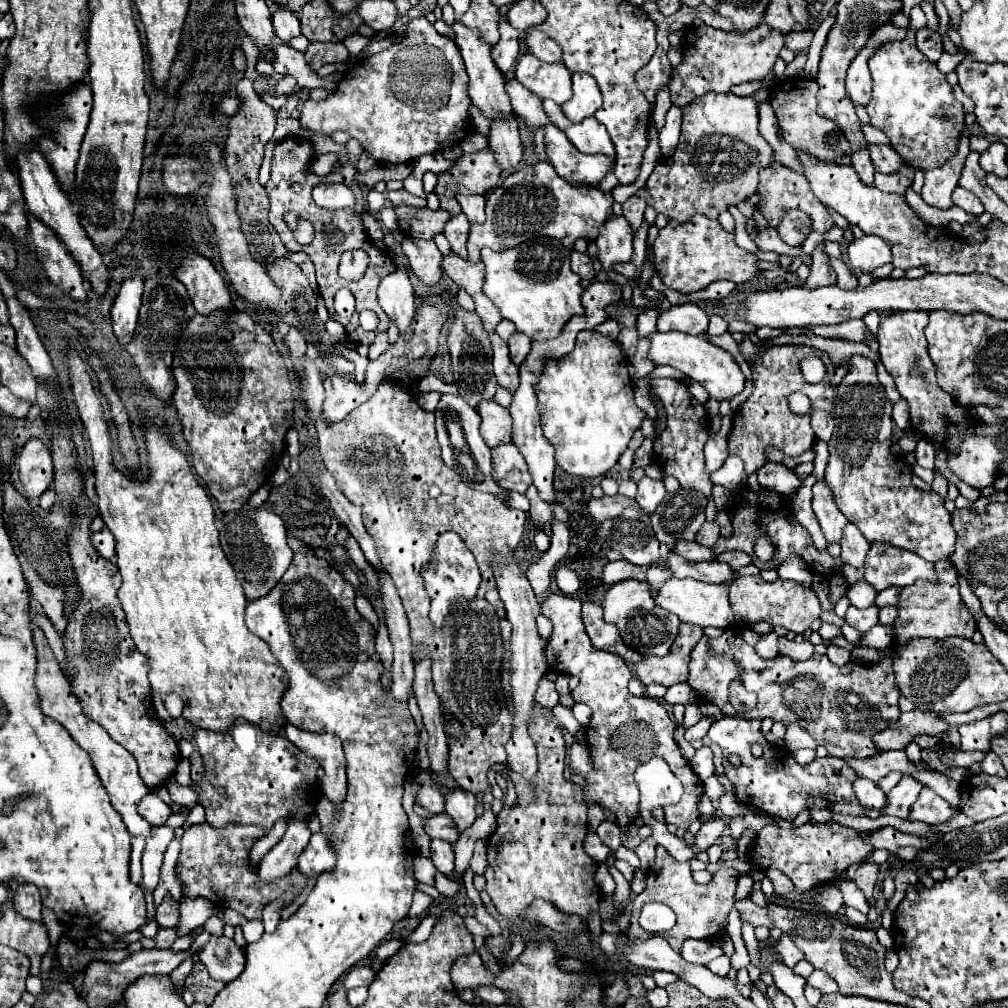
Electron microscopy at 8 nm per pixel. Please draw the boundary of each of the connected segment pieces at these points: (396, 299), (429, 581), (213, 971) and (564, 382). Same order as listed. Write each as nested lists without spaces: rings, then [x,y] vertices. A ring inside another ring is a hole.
[[[397,269],[387,275],[379,287],[379,305],[397,325],[401,339],[411,339],[413,335],[413,315],[415,315],[415,295],[405,269]]]
[[[455,533],[441,535],[433,557],[435,557],[433,563],[423,571],[423,579],[425,579],[425,591],[431,599],[429,617],[435,623],[435,627],[441,627],[441,623],[445,621],[445,617],[449,613],[449,603],[451,601],[459,601],[461,597],[465,597],[465,599],[475,597],[475,593],[479,589],[481,573],[479,573],[479,567],[477,567],[475,559],[473,559],[473,553],[465,547],[465,543],[461,543],[461,539]]]
[[[211,937],[197,955],[209,975],[223,983],[237,979],[245,967],[245,951],[227,937]]]
[[[581,331],[571,353],[559,359],[547,359],[533,389],[539,401],[537,411],[541,415],[543,433],[555,447],[555,461],[565,473],[575,477],[593,479],[605,475],[617,463],[619,455],[627,449],[633,431],[639,429],[645,419],[645,411],[633,401],[633,381],[627,373],[627,363],[619,345],[595,331]]]

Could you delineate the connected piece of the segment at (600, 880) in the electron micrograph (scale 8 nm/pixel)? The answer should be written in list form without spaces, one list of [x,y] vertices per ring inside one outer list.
[[[601,861],[599,867],[597,867],[595,883],[599,885],[601,893],[605,893],[605,895],[613,895],[613,893],[615,893],[615,881],[613,881],[613,877],[609,875],[609,867],[607,867],[605,861]]]

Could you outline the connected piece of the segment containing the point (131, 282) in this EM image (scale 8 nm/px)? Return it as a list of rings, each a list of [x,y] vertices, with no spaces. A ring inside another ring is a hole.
[[[133,277],[127,279],[119,295],[111,307],[111,323],[113,323],[113,333],[117,335],[117,341],[121,345],[127,345],[133,337],[133,331],[137,327],[137,313],[141,307],[141,295],[143,295],[143,281]]]

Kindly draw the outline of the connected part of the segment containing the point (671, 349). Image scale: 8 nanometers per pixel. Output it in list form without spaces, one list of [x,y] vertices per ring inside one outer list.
[[[657,331],[657,333],[649,335],[649,339],[651,339],[649,359],[653,359],[655,365],[671,365],[671,367],[683,371],[683,375],[687,375],[689,379],[693,379],[701,387],[705,387],[711,399],[715,399],[715,401],[733,399],[735,395],[739,395],[743,391],[745,377],[743,377],[737,361],[733,359],[733,355],[727,353],[725,349],[705,341],[699,335],[685,335],[681,331],[669,331],[669,333]]]

